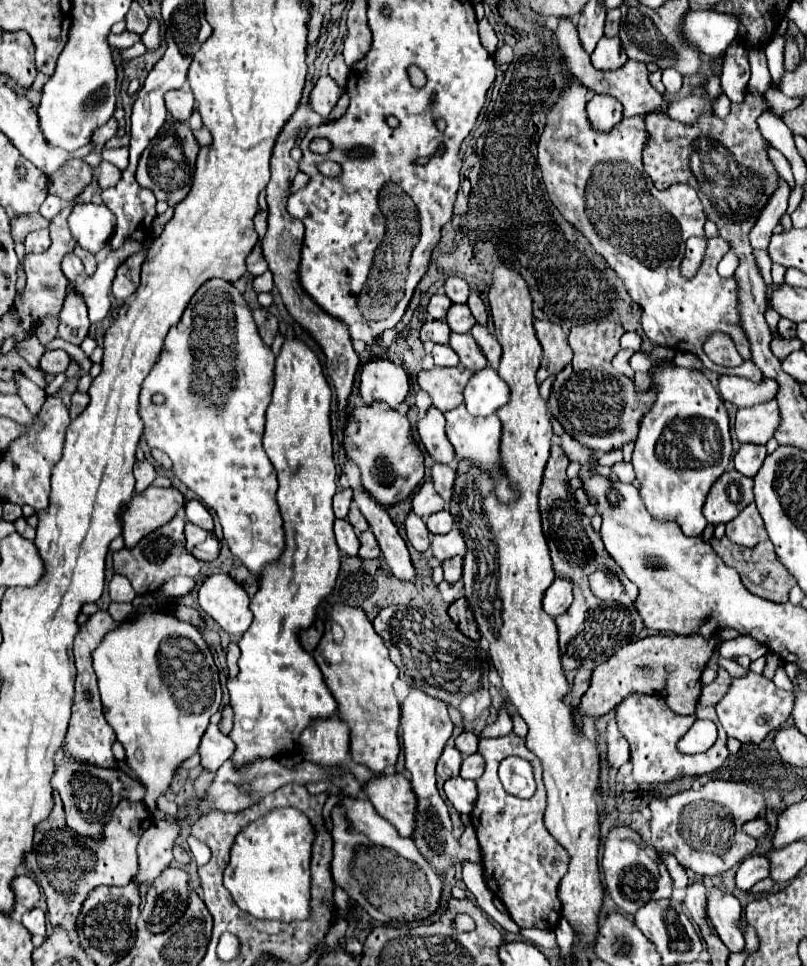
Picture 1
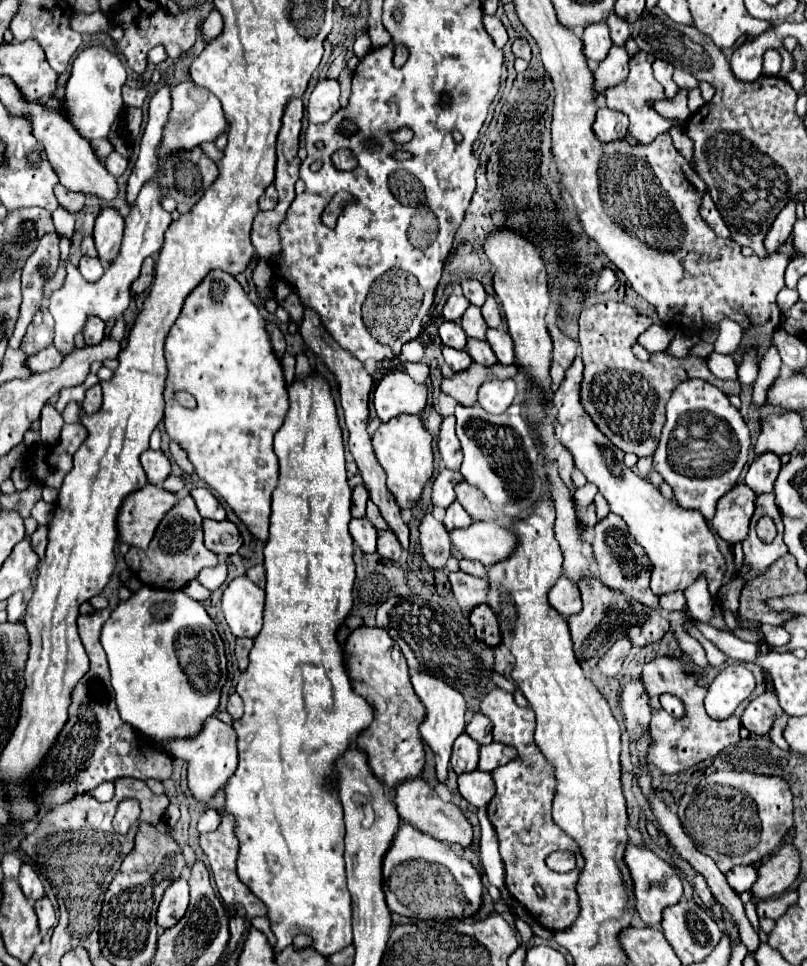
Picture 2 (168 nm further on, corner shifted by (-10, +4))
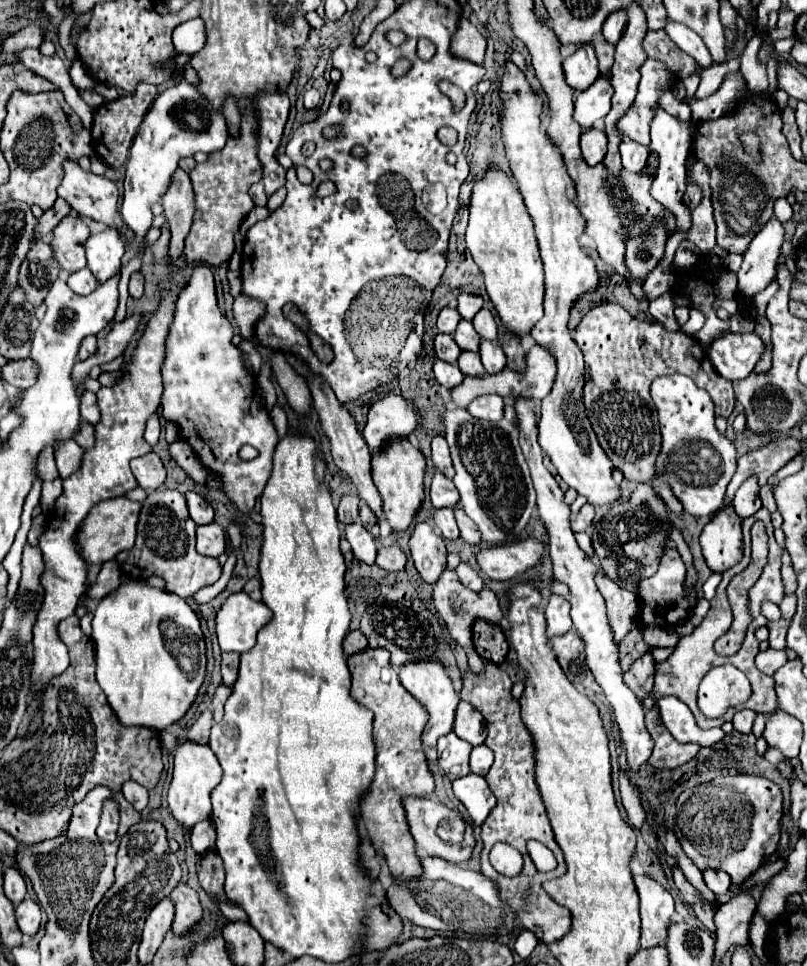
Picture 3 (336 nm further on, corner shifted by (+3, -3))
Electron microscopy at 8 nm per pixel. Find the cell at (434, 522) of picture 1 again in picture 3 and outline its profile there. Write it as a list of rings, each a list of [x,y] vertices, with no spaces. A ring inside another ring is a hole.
[[[438,509],[434,513],[434,523],[440,529],[442,537],[446,537],[446,539],[458,539],[460,537],[460,531],[458,531],[458,525],[454,519],[454,509]]]

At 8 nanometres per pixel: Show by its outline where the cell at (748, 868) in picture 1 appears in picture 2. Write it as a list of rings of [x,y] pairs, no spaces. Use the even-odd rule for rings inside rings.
[[[749,864],[747,868],[743,868],[743,866],[733,868],[731,872],[727,872],[727,882],[729,882],[729,886],[731,886],[737,894],[747,892],[747,890],[751,890],[751,886],[755,884],[755,880],[759,878],[759,872],[757,872],[757,870],[759,870],[759,868],[755,868],[755,864]]]

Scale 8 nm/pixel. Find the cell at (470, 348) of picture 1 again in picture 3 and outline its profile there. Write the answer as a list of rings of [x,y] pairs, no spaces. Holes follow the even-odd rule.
[[[462,351],[462,355],[458,357],[458,365],[460,365],[460,371],[470,377],[482,377],[486,373],[482,367],[482,361],[480,361],[480,353]]]

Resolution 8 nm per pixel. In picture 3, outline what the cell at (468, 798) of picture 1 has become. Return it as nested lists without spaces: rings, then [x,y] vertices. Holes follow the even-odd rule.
[[[468,773],[466,777],[456,779],[454,783],[454,795],[464,803],[468,809],[472,821],[476,827],[482,825],[482,821],[490,815],[492,807],[496,805],[496,797],[490,791],[486,779],[482,775]]]

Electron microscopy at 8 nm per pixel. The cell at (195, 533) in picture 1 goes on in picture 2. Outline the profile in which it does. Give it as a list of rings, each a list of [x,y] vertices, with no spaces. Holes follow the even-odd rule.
[[[203,520],[203,534],[205,534],[205,546],[219,556],[231,556],[243,544],[237,526],[229,520],[223,522]]]

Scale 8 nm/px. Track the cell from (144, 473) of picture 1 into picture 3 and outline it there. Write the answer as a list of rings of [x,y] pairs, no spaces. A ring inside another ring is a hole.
[[[156,453],[136,457],[136,459],[132,459],[130,465],[132,465],[132,473],[134,473],[138,485],[146,491],[154,491],[166,481],[166,469]]]

